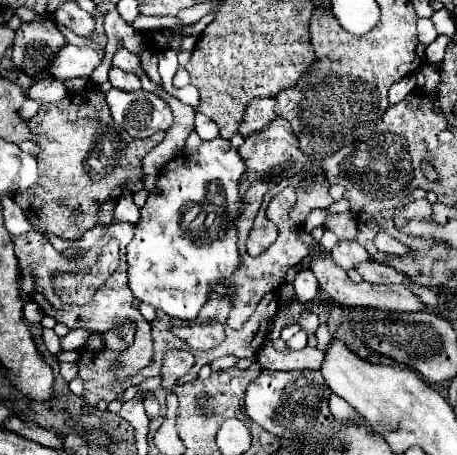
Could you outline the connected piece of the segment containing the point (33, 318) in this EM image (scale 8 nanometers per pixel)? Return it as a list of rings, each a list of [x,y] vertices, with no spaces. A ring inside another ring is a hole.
[[[25,298],[25,306],[23,306],[23,314],[25,314],[25,320],[29,324],[41,324],[44,316],[43,310],[41,310],[38,304],[35,304],[33,300]]]

